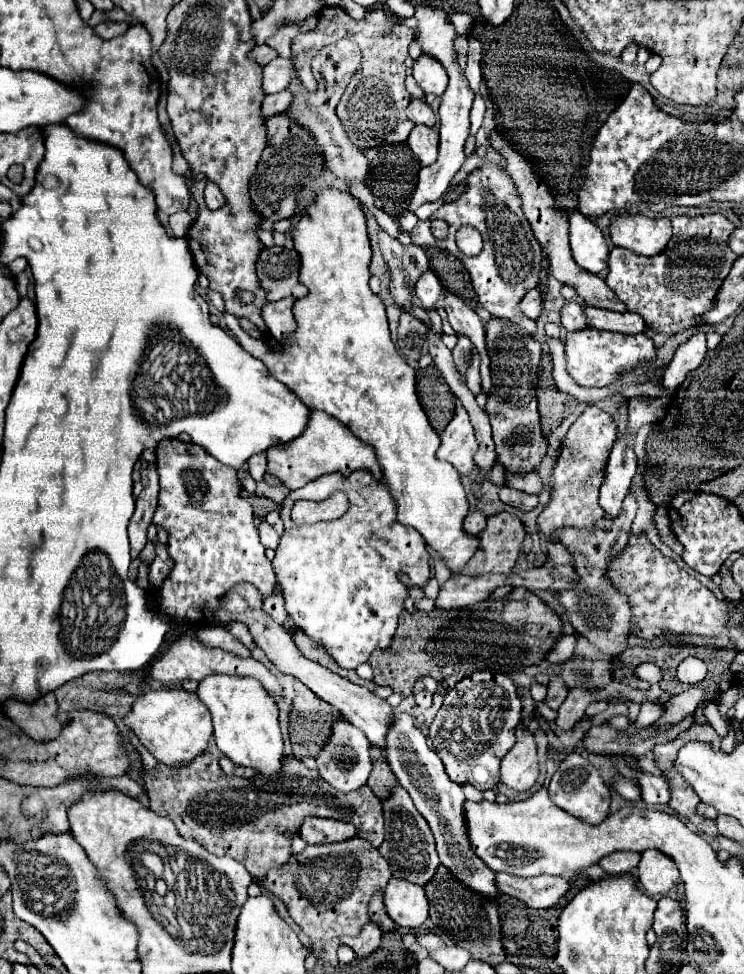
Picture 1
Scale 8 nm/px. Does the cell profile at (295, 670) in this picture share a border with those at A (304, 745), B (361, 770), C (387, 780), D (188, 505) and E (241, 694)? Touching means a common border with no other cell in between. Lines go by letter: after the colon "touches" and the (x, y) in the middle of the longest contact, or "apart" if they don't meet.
A: touches (317, 696)
B: touches (356, 727)
C: touches (379, 749)
D: touches (229, 590)
E: apart

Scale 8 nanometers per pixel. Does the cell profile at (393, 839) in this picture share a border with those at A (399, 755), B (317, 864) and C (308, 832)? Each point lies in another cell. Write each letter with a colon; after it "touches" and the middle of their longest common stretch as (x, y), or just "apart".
A: touches (423, 819)
B: touches (385, 861)
C: apart

